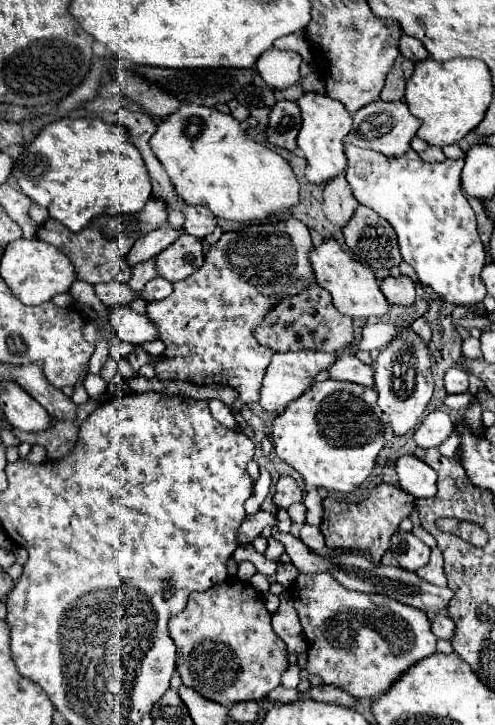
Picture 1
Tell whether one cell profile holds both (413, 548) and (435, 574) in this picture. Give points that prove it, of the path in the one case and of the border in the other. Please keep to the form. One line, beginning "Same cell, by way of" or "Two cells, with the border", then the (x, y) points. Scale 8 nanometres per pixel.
Two cells, with the border (417, 572), (429, 563), (432, 547)

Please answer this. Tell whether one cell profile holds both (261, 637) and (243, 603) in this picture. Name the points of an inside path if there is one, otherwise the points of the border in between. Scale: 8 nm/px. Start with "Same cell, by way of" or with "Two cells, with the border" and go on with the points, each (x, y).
Same cell, by way of (261, 636)

